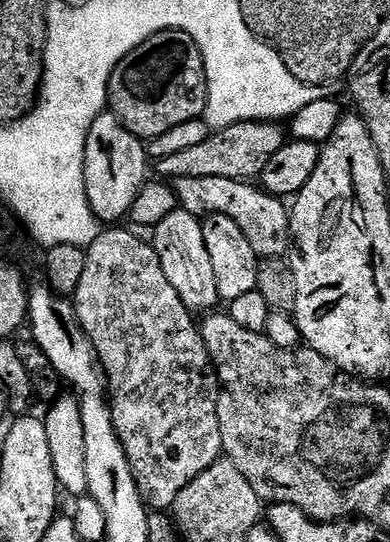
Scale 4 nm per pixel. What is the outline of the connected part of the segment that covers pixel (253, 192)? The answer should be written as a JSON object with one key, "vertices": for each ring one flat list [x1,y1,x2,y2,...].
{"vertices":[[179,178,172,182,173,190,177,196,177,204,180,208,186,209,191,215,199,218,213,217,216,213,227,215,227,219,235,219,239,223,239,231,251,239,251,247,255,247,258,258,261,259,281,259,286,256,285,252,290,252,291,238,293,232,289,226,290,206,280,197,272,197,264,189,248,180,236,181,227,178]]}

